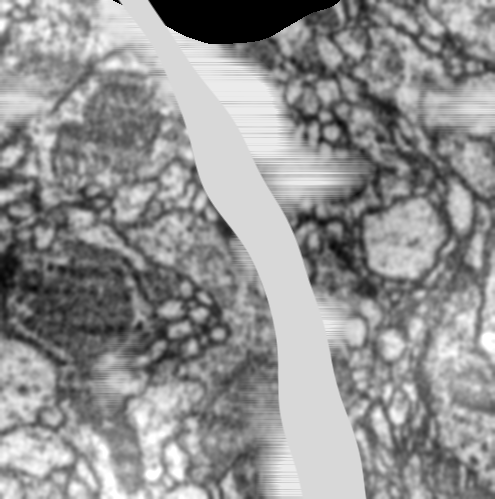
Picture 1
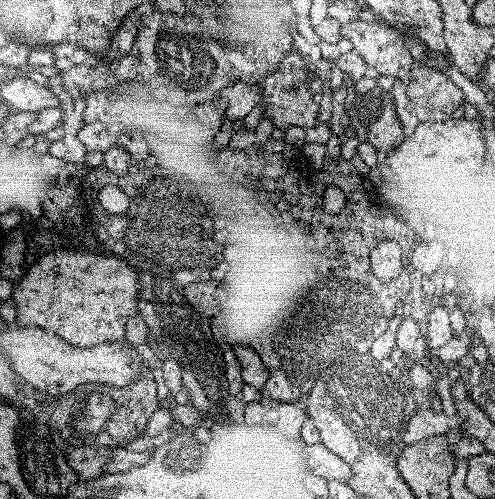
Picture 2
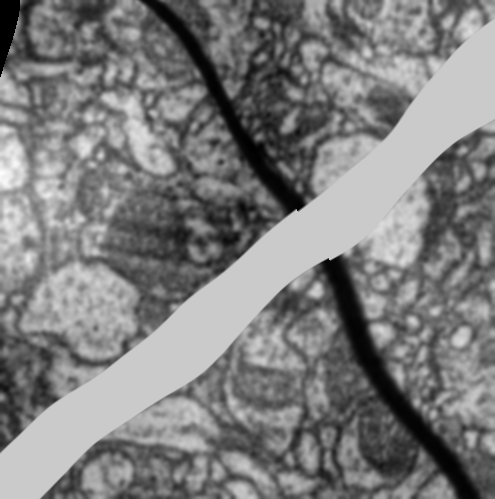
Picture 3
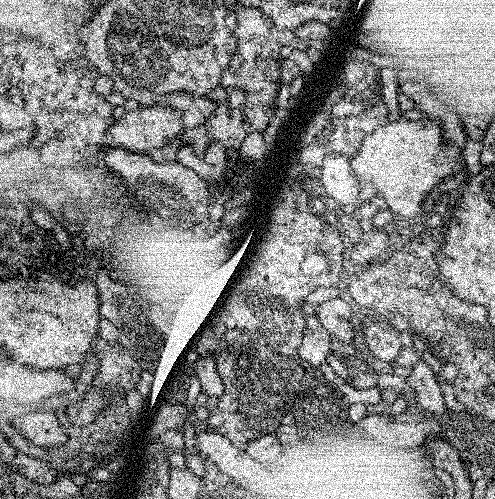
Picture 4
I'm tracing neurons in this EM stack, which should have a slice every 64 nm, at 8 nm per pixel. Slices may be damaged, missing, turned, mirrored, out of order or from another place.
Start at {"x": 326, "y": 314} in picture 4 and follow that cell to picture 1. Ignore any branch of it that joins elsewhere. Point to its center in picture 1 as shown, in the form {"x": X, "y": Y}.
{"x": 378, "y": 422}

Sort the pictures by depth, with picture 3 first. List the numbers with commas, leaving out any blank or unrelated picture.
3, 1, 2, 4

